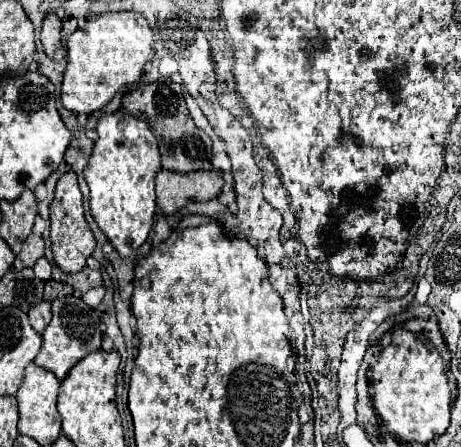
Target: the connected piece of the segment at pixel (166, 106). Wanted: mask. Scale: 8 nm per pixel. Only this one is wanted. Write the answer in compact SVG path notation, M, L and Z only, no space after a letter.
M154 81L146 83L140 89L132 89L122 97L122 109L126 113L136 115L138 119L146 121L158 139L160 155L162 155L162 169L188 173L196 169L212 169L212 141L210 137L200 131L188 115L182 87L174 81Z

